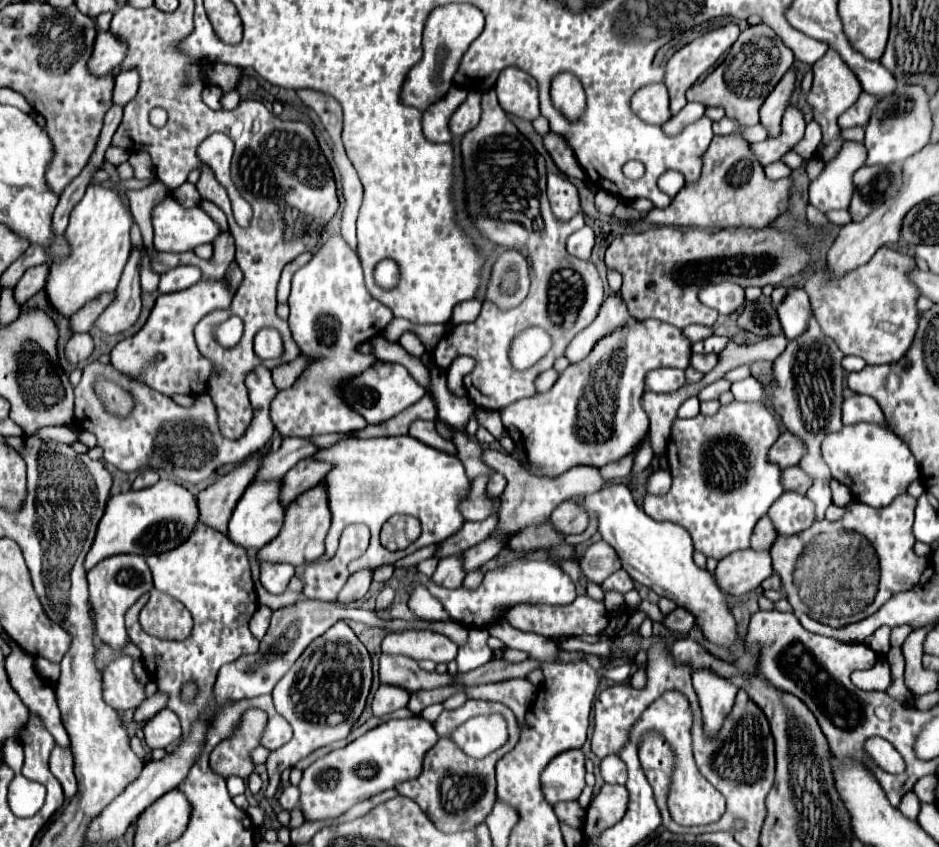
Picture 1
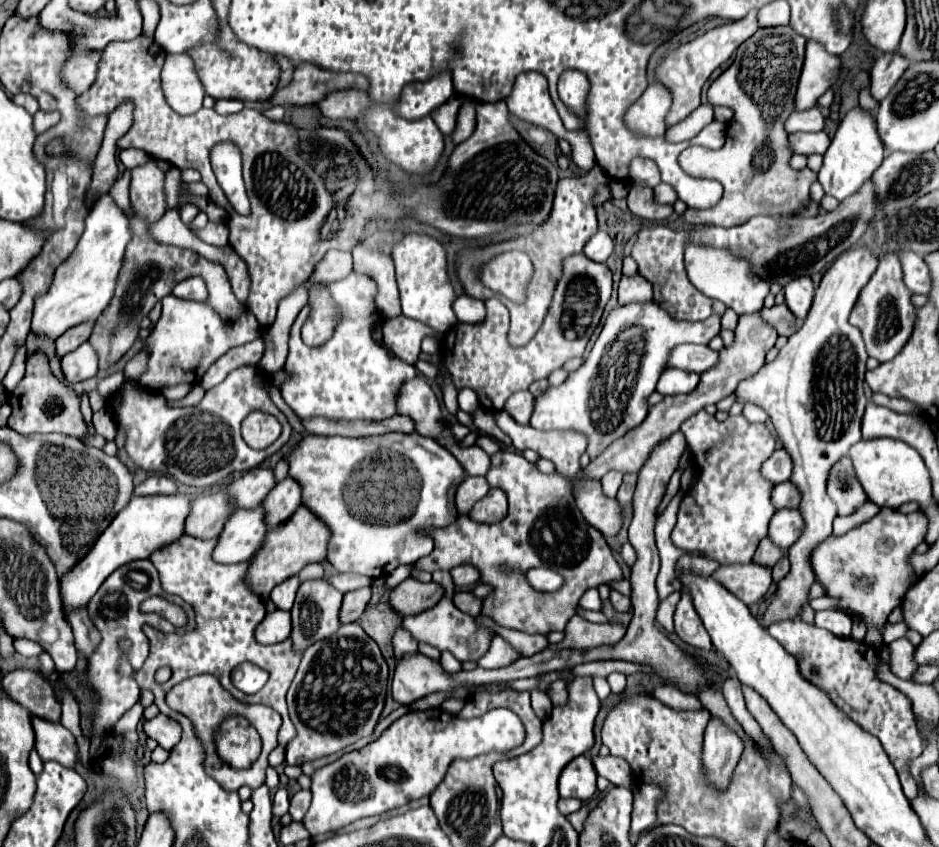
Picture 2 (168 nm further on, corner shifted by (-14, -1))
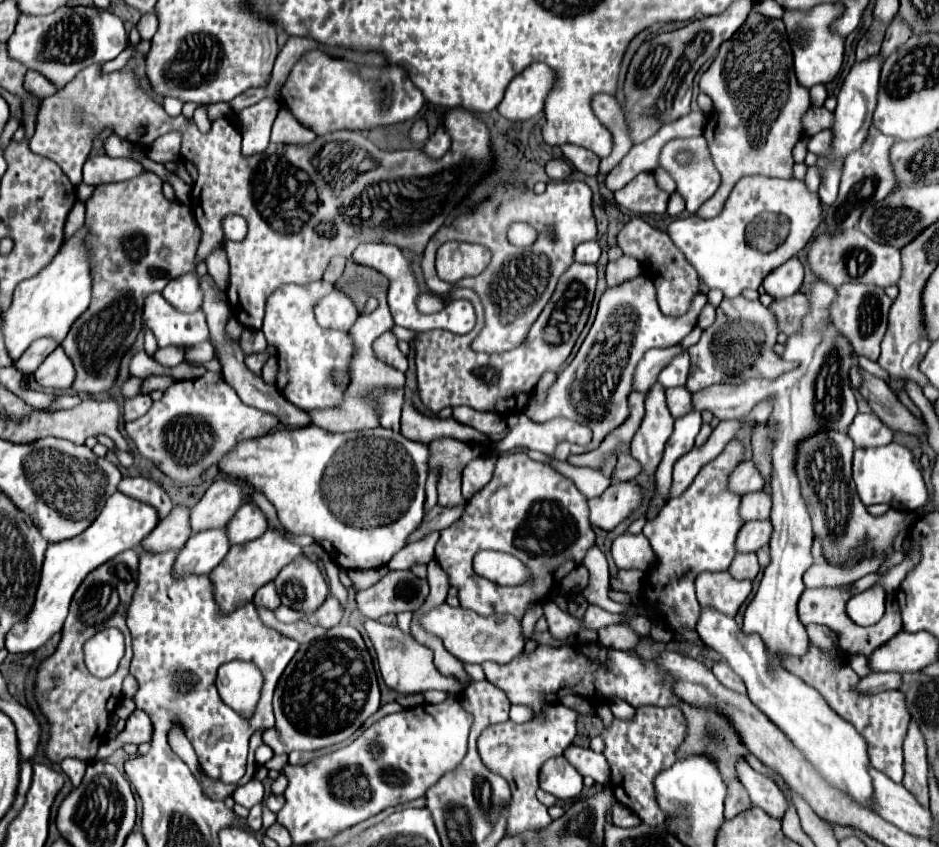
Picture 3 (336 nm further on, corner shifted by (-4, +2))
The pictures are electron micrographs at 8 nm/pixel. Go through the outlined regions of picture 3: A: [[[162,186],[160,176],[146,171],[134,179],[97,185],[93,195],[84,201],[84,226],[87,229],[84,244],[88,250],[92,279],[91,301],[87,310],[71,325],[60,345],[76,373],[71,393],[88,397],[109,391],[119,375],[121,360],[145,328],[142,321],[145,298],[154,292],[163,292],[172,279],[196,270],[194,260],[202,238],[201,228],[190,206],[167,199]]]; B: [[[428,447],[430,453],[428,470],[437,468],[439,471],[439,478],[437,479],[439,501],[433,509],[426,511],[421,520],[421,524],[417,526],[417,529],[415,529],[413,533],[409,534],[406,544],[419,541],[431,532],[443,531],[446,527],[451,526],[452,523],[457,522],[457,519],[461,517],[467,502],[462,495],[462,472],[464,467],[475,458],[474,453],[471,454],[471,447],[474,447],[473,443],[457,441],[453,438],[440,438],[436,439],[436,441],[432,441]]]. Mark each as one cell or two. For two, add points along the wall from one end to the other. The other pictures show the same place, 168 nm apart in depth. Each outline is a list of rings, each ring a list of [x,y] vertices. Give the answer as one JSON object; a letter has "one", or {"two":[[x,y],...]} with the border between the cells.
{"A":"one","B":{"two":[[438,504],[446,507],[464,506]]}}

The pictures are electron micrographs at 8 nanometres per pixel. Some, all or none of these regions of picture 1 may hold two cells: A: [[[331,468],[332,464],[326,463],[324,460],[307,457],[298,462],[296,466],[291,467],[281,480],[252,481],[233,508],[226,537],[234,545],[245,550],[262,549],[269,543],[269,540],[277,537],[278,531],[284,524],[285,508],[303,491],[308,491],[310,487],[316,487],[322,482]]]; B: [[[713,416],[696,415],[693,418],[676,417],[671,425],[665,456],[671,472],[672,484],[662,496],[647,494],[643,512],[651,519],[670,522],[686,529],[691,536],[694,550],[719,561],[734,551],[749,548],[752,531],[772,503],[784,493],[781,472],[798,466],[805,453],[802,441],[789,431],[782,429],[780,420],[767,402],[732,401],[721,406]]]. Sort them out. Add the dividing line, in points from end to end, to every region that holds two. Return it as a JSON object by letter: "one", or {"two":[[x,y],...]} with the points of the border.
{"A":{"two":[[280,480],[279,503],[284,508]]},"B":{"two":[[781,428],[778,436],[767,451],[767,458],[782,469]]}}

